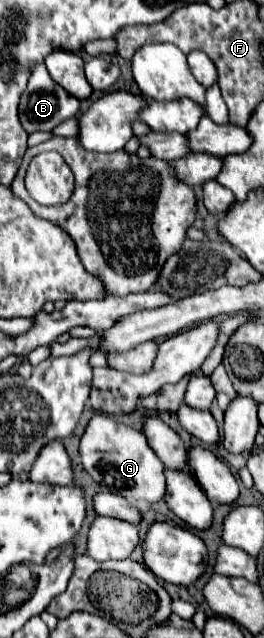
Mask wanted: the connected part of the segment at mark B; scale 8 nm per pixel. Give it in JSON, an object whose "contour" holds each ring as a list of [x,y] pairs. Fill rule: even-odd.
{"contour":[[[35,65],[19,103],[19,119],[25,131],[51,131],[61,121],[75,117],[79,109],[79,99],[59,87],[49,77],[45,65]]]}

